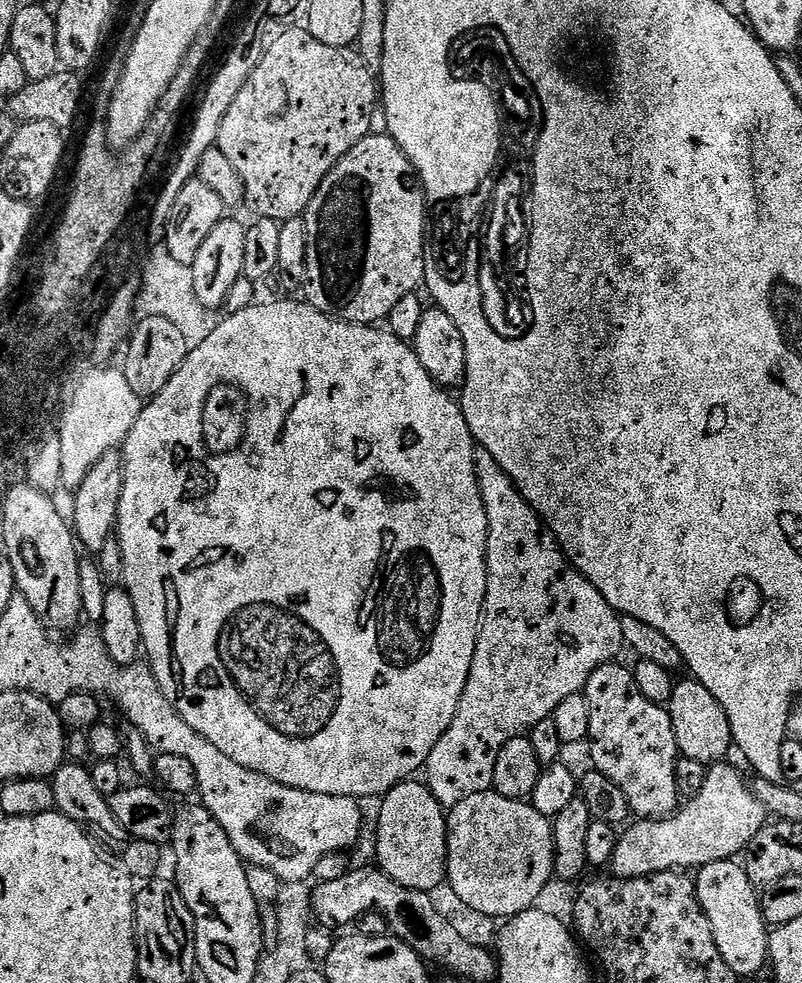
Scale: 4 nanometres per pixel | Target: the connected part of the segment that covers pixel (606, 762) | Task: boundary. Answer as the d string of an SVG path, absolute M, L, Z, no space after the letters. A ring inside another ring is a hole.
M635 686L620 688L617 692L598 693L592 708L590 716L594 721L594 727L590 732L590 745L592 744L592 760L596 763L593 764L595 771L610 778L610 782L620 787L622 794L626 794L629 809L637 817L667 817L677 807L675 806L676 792L681 791L677 780L677 763L682 756L669 709L650 702L650 698L642 695L639 688Z

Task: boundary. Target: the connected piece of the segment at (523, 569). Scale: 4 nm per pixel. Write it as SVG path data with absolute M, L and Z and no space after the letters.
M481 451L477 455L476 473L480 475L488 527L494 541L489 543L486 553L486 604L490 615L483 621L480 638L476 641L476 658L480 662L492 661L484 665L481 663L478 674L471 677L464 697L460 699L458 715L428 758L426 783L445 810L451 810L479 792L489 791L496 783L496 760L502 749L521 734L528 734L524 732L530 731L535 724L542 723L548 715L551 717L557 709L569 703L575 697L572 695L582 691L588 679L603 664L610 663L626 648L620 616L610 602L598 594L595 586L573 566L568 553L548 531L545 521L526 503L519 488L489 452Z

